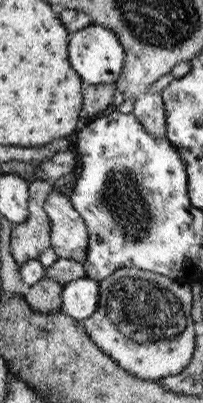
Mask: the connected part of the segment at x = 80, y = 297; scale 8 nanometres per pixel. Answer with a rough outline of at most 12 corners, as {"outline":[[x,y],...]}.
{"outline":[[99,284],[63,285],[62,312],[83,323],[97,310]]}

